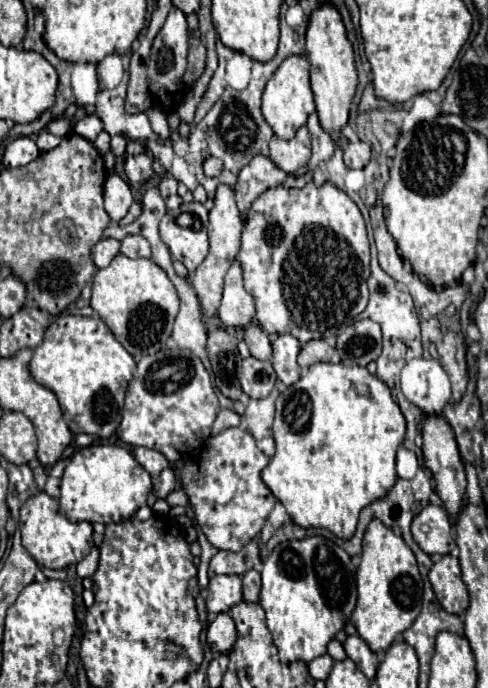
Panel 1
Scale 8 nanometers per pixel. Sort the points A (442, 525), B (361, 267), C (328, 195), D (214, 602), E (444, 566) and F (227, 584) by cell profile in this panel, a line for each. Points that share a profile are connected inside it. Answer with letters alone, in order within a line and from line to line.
A
B C
D F
E

